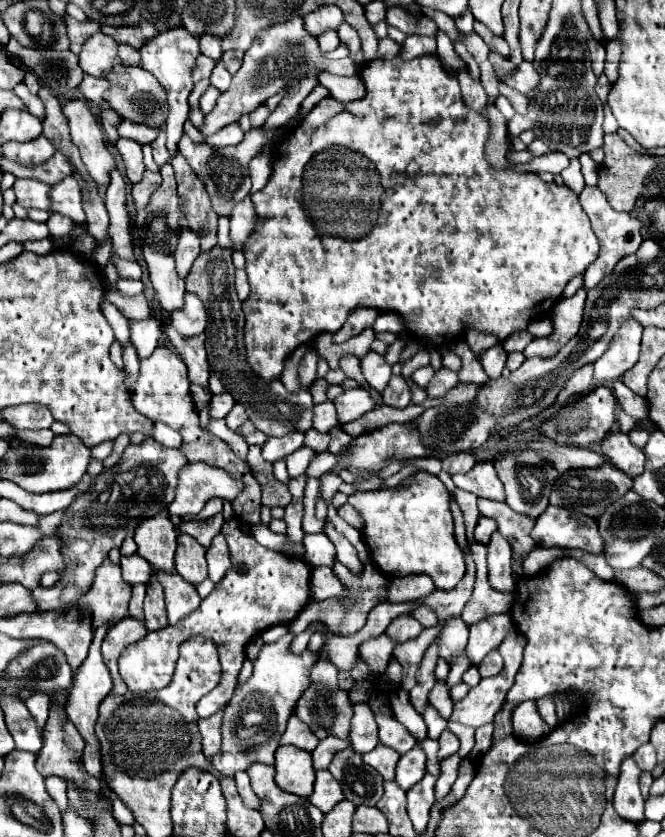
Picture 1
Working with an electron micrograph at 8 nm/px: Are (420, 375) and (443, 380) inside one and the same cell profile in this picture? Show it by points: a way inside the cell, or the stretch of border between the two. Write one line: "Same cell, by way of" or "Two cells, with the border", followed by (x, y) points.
Two cells, with the border (425, 389), (428, 386), (430, 379), (432, 379), (432, 377), (434, 376), (435, 372)

